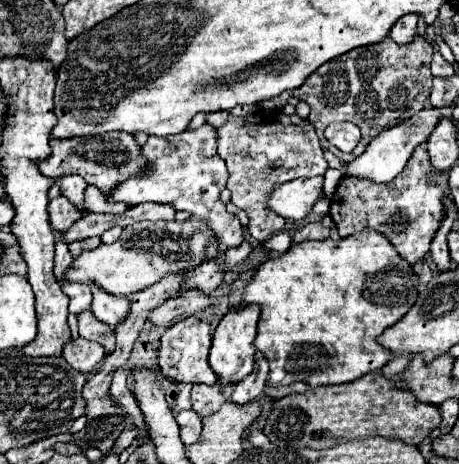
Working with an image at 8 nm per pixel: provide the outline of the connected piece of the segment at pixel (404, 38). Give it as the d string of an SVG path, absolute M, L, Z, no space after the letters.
M404 16L404 20L398 20L392 28L390 38L396 44L410 44L418 36L418 16Z

